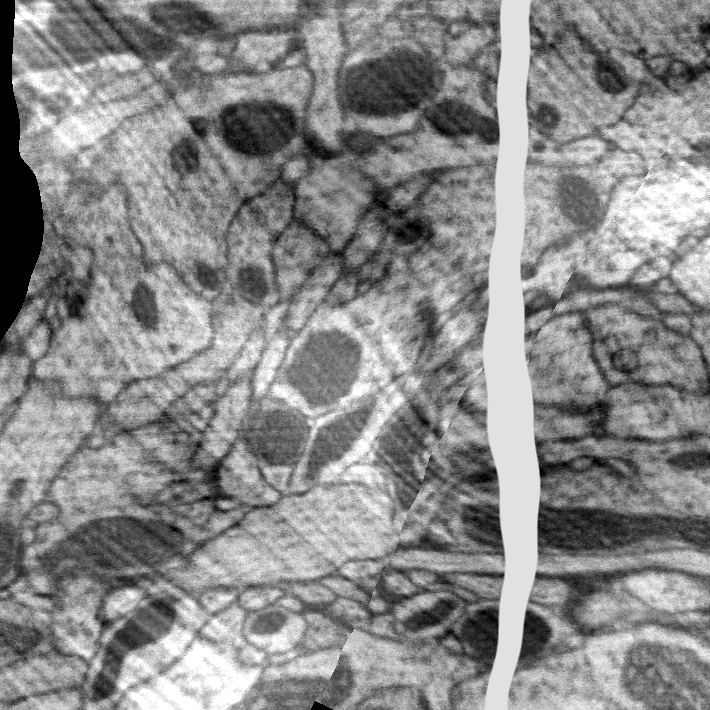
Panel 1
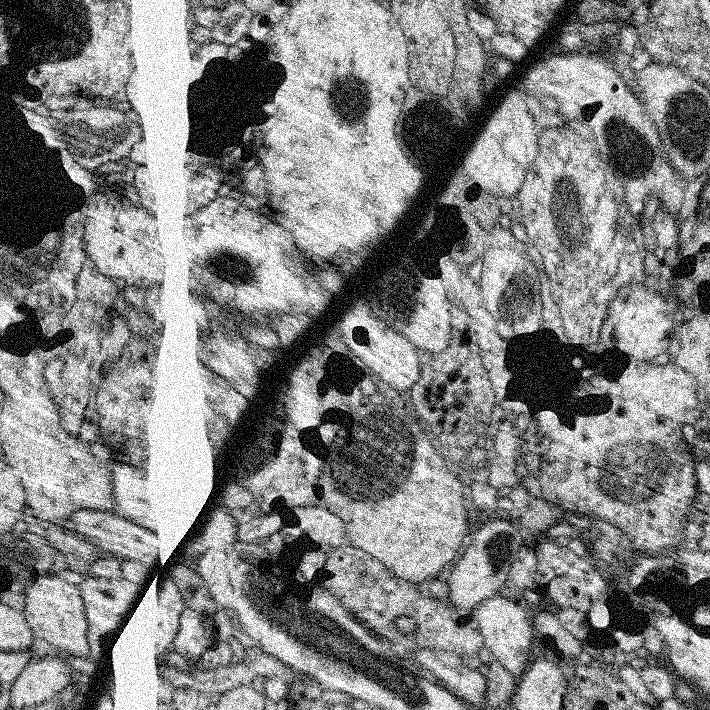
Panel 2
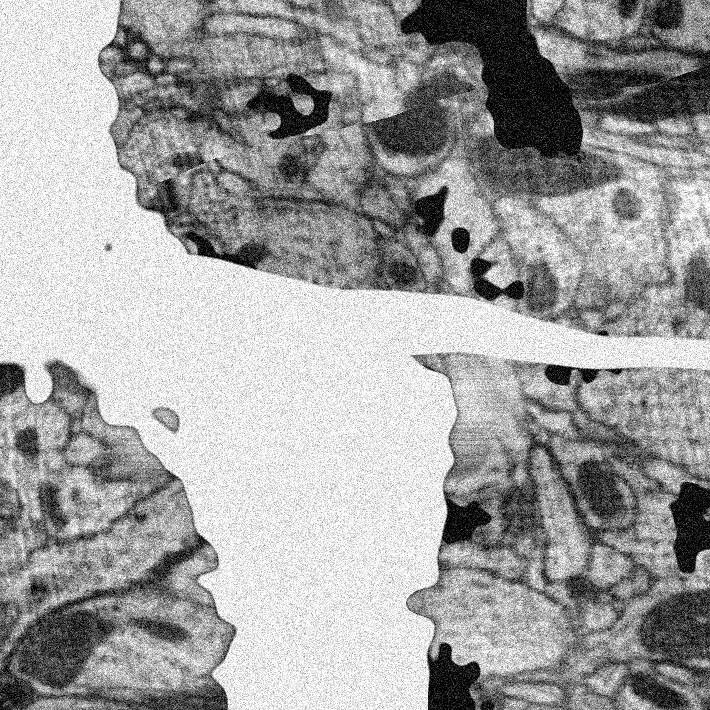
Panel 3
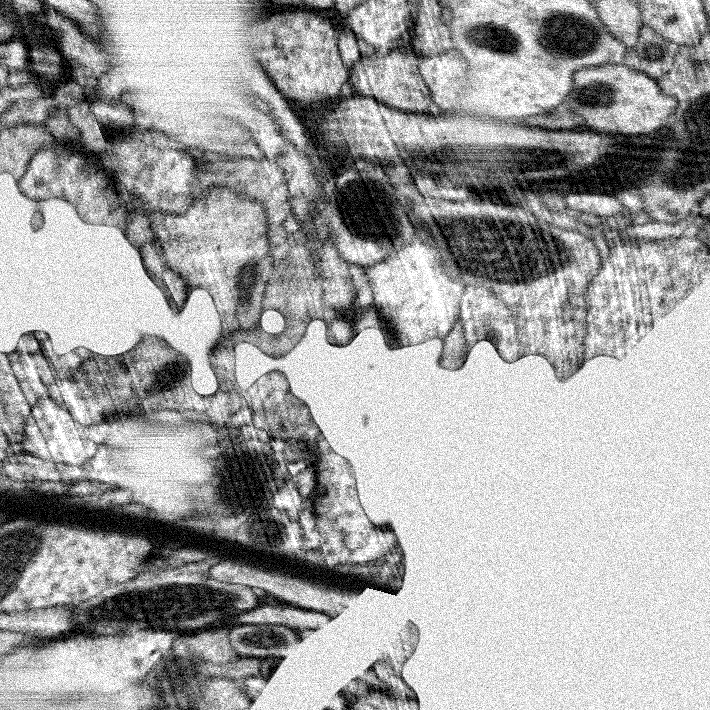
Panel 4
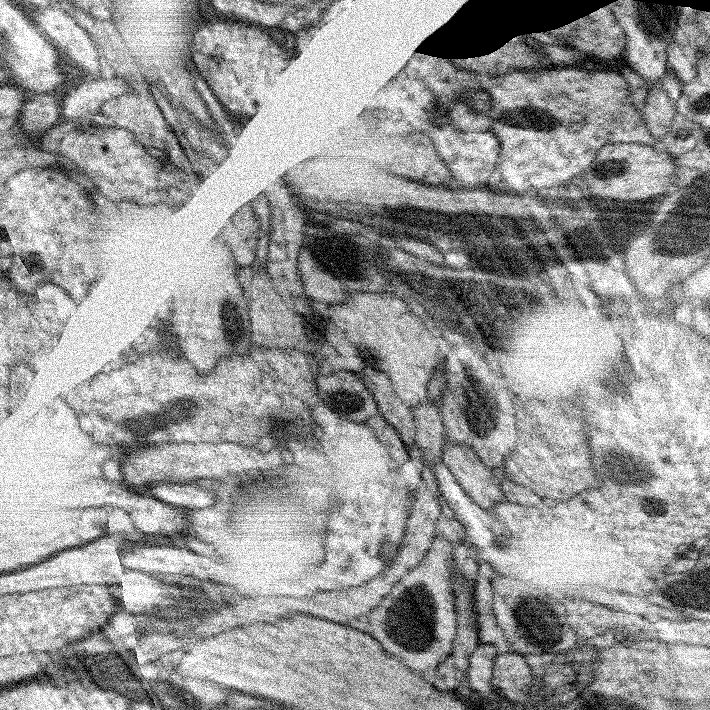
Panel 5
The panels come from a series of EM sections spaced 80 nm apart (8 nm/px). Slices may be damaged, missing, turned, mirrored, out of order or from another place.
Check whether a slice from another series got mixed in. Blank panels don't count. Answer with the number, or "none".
2

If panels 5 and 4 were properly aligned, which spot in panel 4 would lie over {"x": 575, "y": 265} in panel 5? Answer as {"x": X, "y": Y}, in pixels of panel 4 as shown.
{"x": 579, "y": 200}

